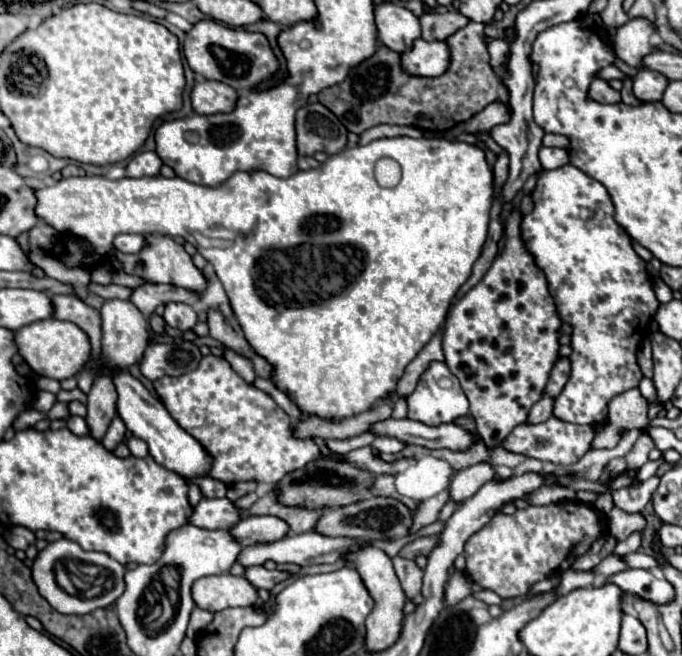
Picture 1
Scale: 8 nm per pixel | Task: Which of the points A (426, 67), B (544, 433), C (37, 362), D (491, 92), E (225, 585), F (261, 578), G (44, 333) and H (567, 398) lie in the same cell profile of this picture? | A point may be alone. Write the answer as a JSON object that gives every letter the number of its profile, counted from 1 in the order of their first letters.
{"A":1,"B":2,"C":3,"D":4,"E":5,"F":6,"G":3,"H":7}

